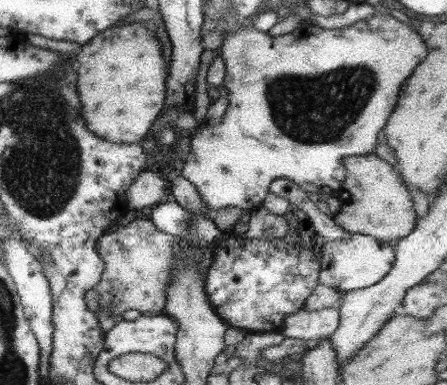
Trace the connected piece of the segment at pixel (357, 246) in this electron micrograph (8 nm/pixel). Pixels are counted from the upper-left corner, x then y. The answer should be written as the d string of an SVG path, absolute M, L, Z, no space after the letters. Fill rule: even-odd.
M349 233L346 240L319 241L317 253L319 258L317 282L340 292L351 292L376 284L392 269L394 263L394 251L388 243L362 234Z

